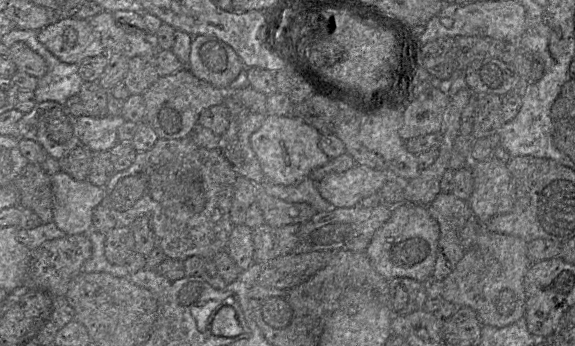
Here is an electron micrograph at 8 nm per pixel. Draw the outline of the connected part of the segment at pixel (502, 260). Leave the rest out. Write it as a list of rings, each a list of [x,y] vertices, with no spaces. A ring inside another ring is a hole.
[[[482,225],[474,244],[443,280],[442,300],[472,308],[483,325],[505,327],[525,317],[524,276],[531,265],[527,248],[523,239],[491,232]]]

